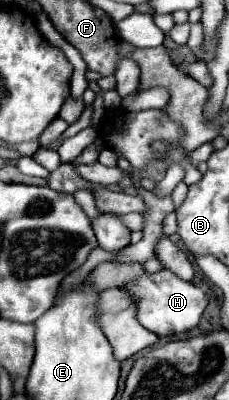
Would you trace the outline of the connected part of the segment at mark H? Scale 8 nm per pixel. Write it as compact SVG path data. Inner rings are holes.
M163 269L155 275L143 273L141 277L129 281L135 285L135 293L139 293L139 323L159 337L167 337L173 333L183 333L199 325L203 311L207 309L207 295L189 281L179 279L175 273Z

